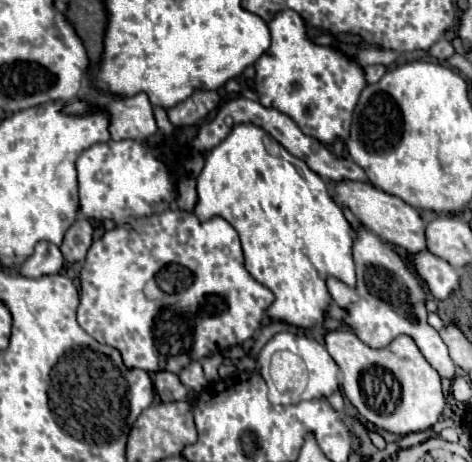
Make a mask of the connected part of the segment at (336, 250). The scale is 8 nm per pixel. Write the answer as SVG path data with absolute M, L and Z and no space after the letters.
M237 124L221 144L207 152L205 166L197 178L197 194L199 204L195 214L199 220L221 216L239 232L245 268L257 282L275 294L275 302L267 310L271 318L299 328L311 328L325 320L325 308L331 302L325 278L335 276L349 286L355 284L351 226L345 220L341 206L331 198L327 182L319 174L313 174L301 158L293 158L293 154L277 144L275 138L269 138L269 134L265 134L259 126Z

